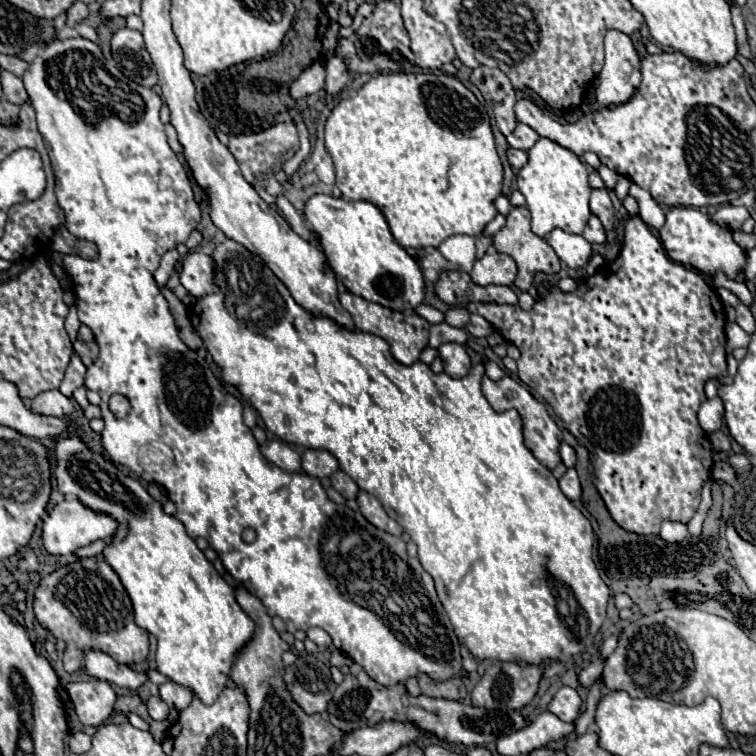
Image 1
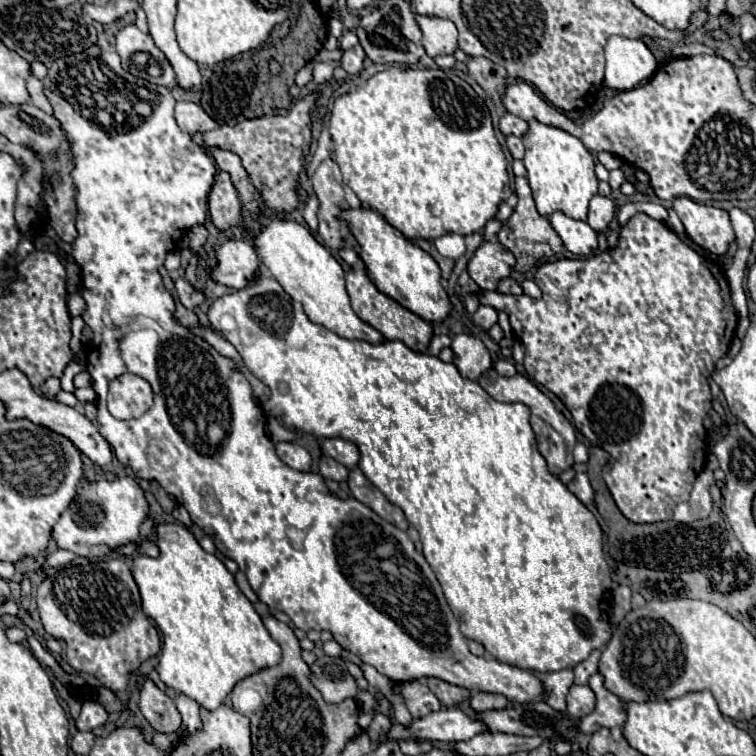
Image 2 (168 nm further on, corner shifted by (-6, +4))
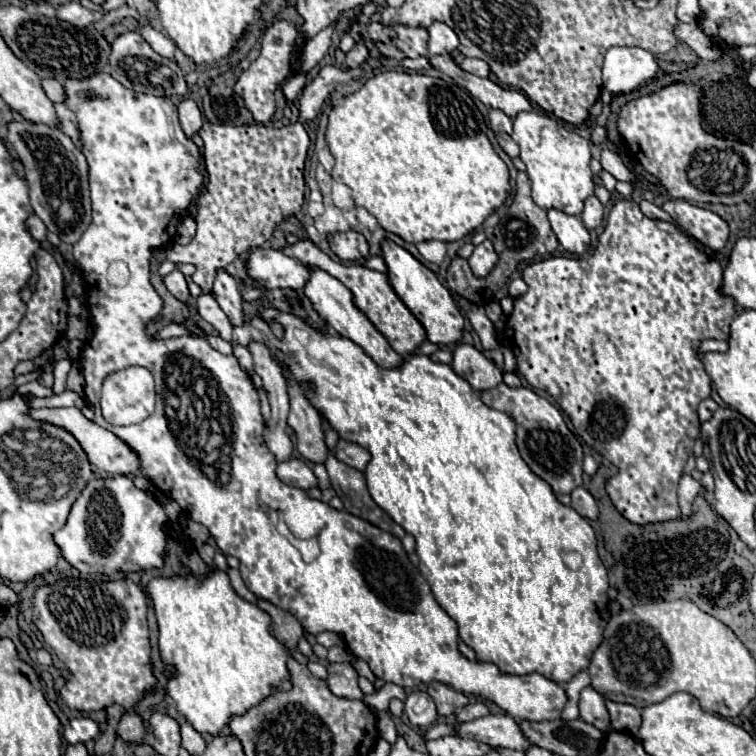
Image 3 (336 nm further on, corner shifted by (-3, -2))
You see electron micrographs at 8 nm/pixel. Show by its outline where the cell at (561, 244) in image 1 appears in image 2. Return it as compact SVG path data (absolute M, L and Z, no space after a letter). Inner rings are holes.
M554 212L550 216L552 228L562 238L566 250L576 256L590 256L598 248L598 234L582 220L574 220L564 212Z

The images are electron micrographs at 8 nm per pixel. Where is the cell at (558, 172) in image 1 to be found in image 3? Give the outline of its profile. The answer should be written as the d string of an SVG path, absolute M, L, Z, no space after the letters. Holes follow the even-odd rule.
M523 112L513 120L511 138L521 148L521 160L527 166L527 176L533 186L533 200L543 210L561 210L565 214L579 216L583 212L583 202L593 194L591 180L591 152L589 140L567 130L563 124L553 120L547 114Z

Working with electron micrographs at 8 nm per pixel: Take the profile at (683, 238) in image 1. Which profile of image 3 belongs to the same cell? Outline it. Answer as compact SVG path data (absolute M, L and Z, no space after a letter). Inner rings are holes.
M667 200L663 210L671 214L693 238L709 246L713 252L723 250L729 240L729 224L711 210L689 204L687 200Z

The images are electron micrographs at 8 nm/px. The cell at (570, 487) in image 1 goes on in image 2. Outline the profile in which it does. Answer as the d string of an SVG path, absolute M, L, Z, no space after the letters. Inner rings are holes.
M578 472L574 476L574 480L568 484L568 490L584 504L592 504L594 502L594 490L592 490L592 486L588 482L588 476L582 474L582 472Z

